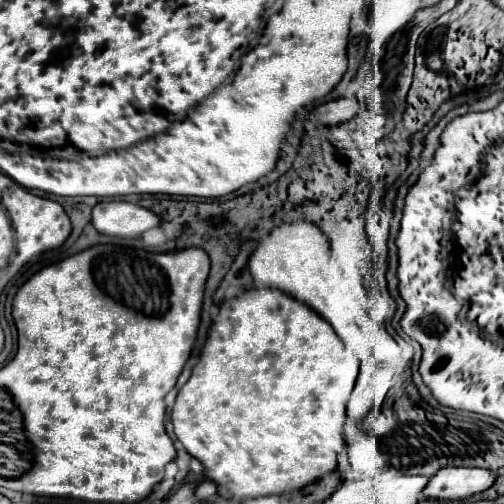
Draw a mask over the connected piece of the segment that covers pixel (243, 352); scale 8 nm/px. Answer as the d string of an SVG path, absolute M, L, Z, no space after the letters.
M253 288L243 292L241 296L233 300L225 300L219 306L219 316L213 320L205 348L201 352L199 364L193 368L191 378L187 384L179 390L173 412L171 412L171 422L177 440L185 446L185 450L197 458L205 470L205 476L213 480L217 486L225 486L229 490L229 498L235 502L247 500L247 498L261 498L261 496L281 496L293 488L303 488L311 484L313 480L319 480L327 472L333 472L337 466L339 454L345 450L343 442L343 424L345 424L345 404L349 400L349 394L353 390L353 384L343 382L343 344L337 338L335 330L309 306L297 302L295 298L271 290L271 288Z

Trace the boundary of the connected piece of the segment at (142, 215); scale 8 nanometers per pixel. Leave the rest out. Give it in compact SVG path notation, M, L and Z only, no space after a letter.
M115 200L99 202L93 208L93 226L105 235L133 238L141 236L145 230L161 226L161 218L139 204Z

